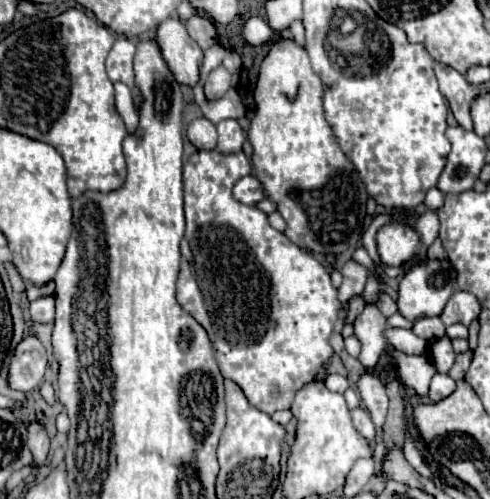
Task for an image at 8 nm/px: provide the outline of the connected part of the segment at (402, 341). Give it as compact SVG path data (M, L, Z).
M390 327L386 329L386 339L402 353L406 355L426 355L428 353L428 341L420 339L418 335L414 335L408 329L398 329L398 327Z

